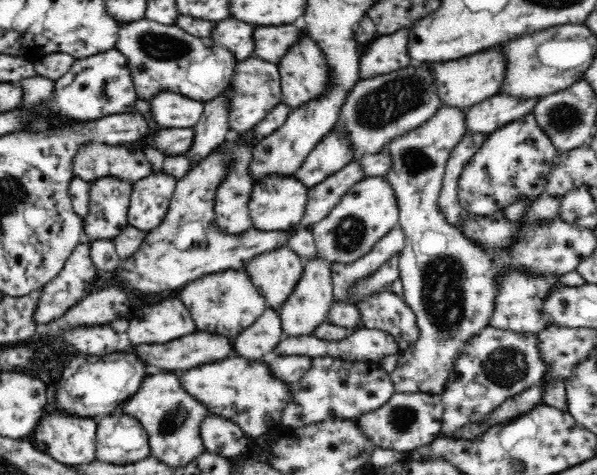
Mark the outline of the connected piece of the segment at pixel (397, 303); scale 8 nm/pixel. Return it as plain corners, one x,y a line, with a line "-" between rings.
384,290
366,298
357,305
360,310
358,325
349,331
359,329
380,329
394,337
401,350
418,341
418,326
412,309
390,290

